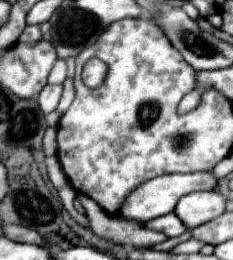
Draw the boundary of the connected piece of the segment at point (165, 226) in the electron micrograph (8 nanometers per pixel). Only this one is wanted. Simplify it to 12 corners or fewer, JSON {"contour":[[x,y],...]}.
{"contour":[[176,214],[144,224],[148,230],[180,236],[186,228]]}

